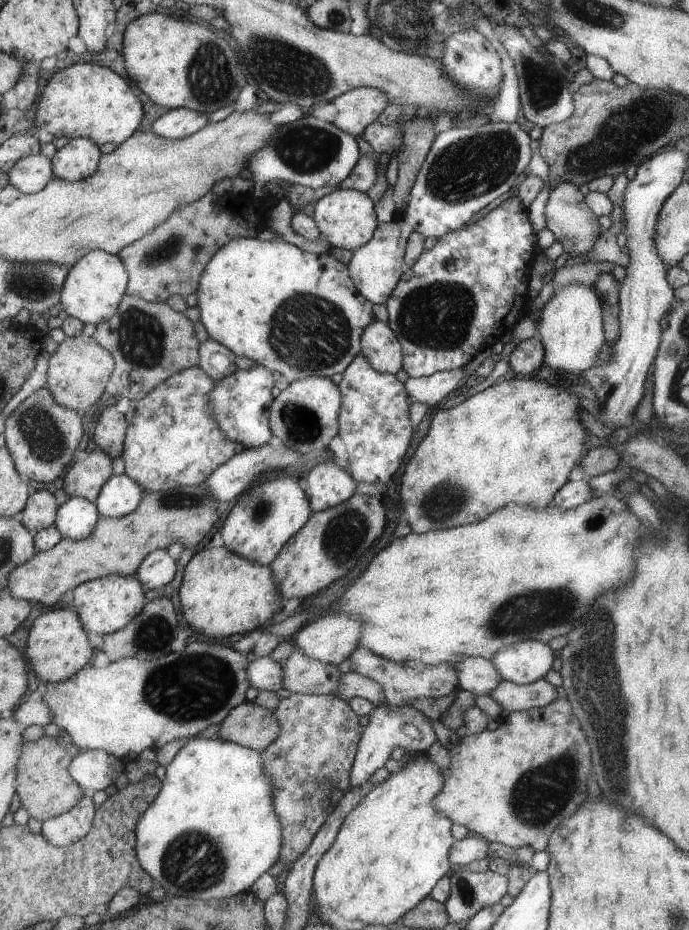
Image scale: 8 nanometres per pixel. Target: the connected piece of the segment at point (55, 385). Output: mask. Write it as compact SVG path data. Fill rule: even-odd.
M93 336L66 337L49 358L47 385L59 404L86 411L101 400L115 370L116 360L112 352L103 348Z

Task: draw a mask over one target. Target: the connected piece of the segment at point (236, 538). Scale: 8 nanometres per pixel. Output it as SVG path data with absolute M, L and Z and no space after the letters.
M291 473L277 474L277 477L277 480L249 488L231 507L219 531L230 551L262 565L270 565L313 514L306 489L299 486L297 478Z

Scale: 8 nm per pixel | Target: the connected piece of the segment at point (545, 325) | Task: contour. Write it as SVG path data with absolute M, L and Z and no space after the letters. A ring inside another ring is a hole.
M573 281L553 292L536 314L538 338L545 349L545 364L549 368L563 370L570 376L582 376L582 372L593 366L604 346L604 322L601 322L601 306L593 290L585 284Z

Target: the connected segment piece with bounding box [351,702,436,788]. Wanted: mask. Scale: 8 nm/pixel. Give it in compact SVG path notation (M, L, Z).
M388 702L380 704L369 715L369 722L364 727L364 735L356 754L356 762L352 768L351 782L353 788L369 782L377 770L388 764L389 754L395 747L401 747L405 752L425 754L427 748L435 741L436 737L430 720L421 711L407 705L394 707Z

